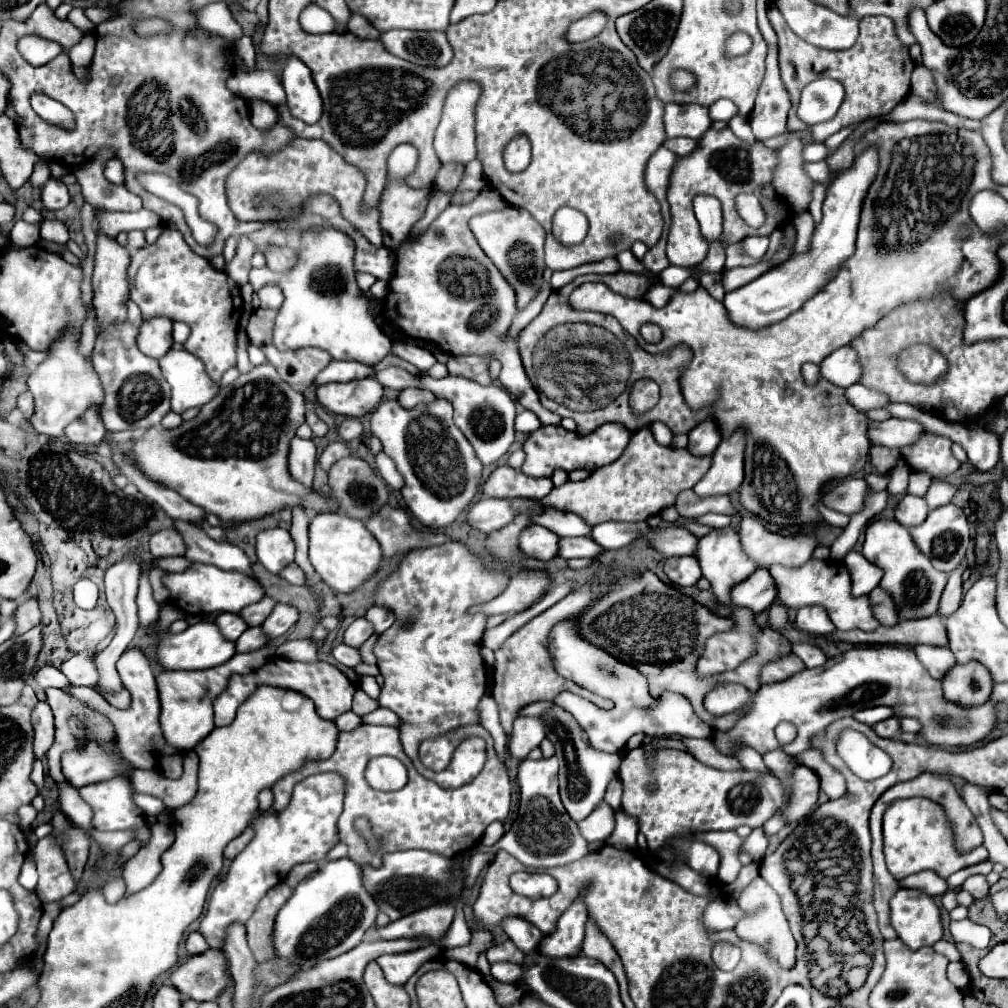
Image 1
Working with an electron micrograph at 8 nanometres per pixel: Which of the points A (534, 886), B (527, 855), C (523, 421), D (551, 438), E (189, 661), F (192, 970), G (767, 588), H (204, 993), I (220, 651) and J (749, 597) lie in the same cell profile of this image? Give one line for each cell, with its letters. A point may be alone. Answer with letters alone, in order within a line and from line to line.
A
B
C
D
E I
F H
G J

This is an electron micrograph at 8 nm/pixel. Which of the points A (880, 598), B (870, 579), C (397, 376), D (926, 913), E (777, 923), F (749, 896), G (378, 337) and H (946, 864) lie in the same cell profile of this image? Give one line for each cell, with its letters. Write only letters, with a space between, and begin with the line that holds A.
A
B
C
D
E F
G
H

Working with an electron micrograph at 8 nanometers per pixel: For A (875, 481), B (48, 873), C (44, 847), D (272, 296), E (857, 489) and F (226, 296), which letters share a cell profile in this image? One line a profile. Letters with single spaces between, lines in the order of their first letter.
A
B C
D
E
F

